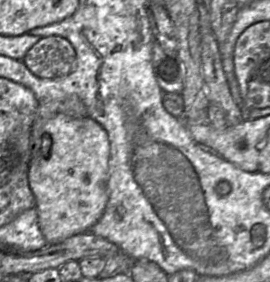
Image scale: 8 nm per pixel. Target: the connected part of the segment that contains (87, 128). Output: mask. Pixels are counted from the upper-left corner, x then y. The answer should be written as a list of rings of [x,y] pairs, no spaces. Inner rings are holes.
[[[62,113],[46,123],[44,133],[40,147],[31,149],[29,184],[35,196],[40,230],[48,245],[56,245],[72,236],[90,232],[102,217],[108,202],[110,142],[107,131],[96,120]]]

